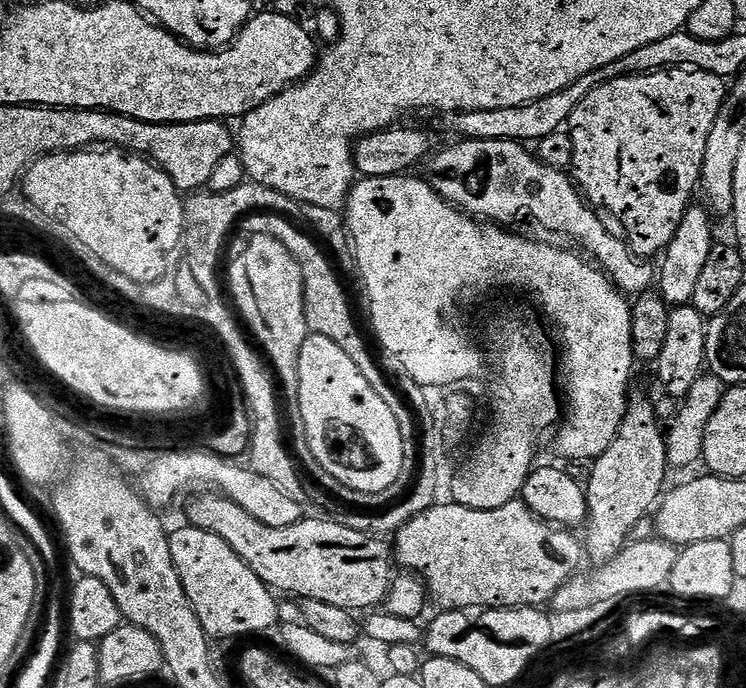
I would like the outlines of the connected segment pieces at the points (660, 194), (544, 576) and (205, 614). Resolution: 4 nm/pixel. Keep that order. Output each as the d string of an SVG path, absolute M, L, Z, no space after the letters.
M666 68L663 72L649 72L647 76L607 80L586 94L578 110L568 119L566 128L574 146L570 175L580 195L593 208L620 219L628 235L628 247L637 258L659 257L688 213L693 203L692 195L697 195L700 186L706 141L710 139L714 118L718 118L727 97L723 76L700 72L697 68Z
M517 498L506 502L506 506L498 506L498 510L474 510L467 508L455 502L437 502L432 508L426 510L424 513L418 514L417 517L409 521L408 524L402 525L400 530L395 533L394 539L394 556L398 561L401 569L407 570L409 573L415 574L424 581L428 595L433 601L436 600L445 609L450 608L534 608L537 606L544 606L551 601L555 596L556 591L560 589L568 580L577 575L580 564L580 559L583 561L586 556L585 549L582 547L582 540L576 536L571 536L569 529L564 526L557 526L550 524L546 520L540 519L524 504L523 499Z
M183 527L168 537L170 558L174 558L182 590L186 590L186 598L190 606L194 606L194 614L198 614L198 622L202 622L205 634L228 640L231 636L252 636L274 627L277 597L273 589L264 584L262 578L258 578L258 574L254 574L254 570L250 570L250 566L222 542L222 538L218 538L218 534Z

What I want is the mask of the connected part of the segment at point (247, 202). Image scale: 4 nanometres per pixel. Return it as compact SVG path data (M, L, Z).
M251 182L239 184L234 190L226 192L197 191L184 200L183 259L186 264L194 264L194 262L200 262L200 260L202 262L222 260L225 255L224 243L227 242L232 227L243 216L248 216L251 212L272 212L268 214L275 214L280 218L296 218L301 215L301 207L300 201L292 200L286 194L282 194L270 186L262 186Z

